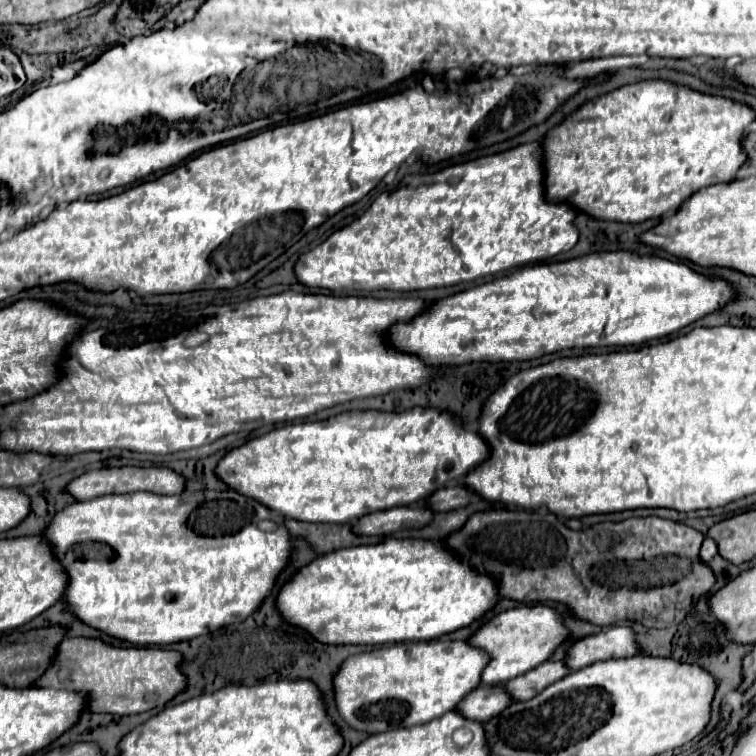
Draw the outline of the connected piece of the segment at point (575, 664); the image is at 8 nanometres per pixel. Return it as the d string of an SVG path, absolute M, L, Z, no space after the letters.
M609 626L599 634L585 636L575 640L567 654L567 666L571 670L581 670L591 666L593 662L611 660L611 658L627 658L641 654L641 646L635 640L635 632L629 626Z

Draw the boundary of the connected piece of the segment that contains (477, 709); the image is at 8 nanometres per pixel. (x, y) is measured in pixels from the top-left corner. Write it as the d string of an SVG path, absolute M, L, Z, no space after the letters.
M481 686L481 690L475 690L475 694L463 698L457 710L465 718L477 722L489 722L491 718L499 716L505 708L509 708L513 702L515 700L505 686Z

